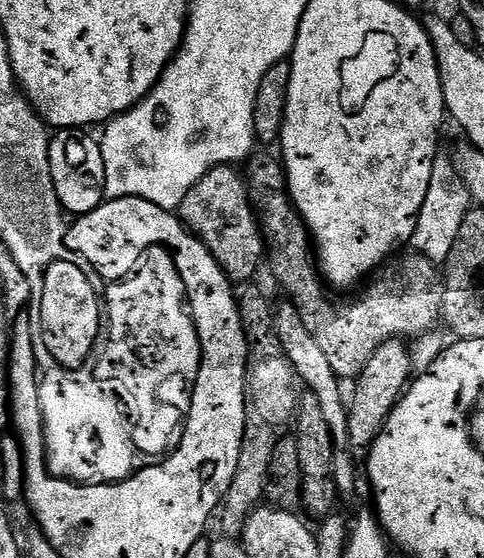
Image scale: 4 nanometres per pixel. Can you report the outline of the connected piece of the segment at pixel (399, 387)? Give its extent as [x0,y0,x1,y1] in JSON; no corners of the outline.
[348,339,411,450]

